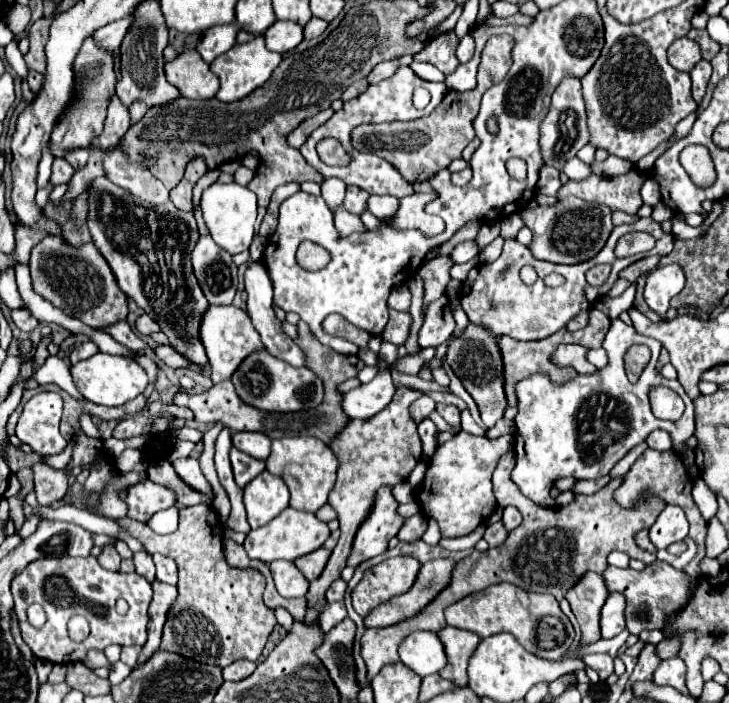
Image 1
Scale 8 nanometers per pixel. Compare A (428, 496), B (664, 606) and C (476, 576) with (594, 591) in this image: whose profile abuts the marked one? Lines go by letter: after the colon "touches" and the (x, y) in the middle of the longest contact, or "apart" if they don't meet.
A: apart
B: touches (605, 584)
C: touches (581, 577)

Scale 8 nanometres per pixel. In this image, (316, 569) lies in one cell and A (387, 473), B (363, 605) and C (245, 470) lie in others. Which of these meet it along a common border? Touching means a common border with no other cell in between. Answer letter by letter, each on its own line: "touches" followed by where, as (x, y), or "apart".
A: touches (323, 568)
B: apart
C: apart

